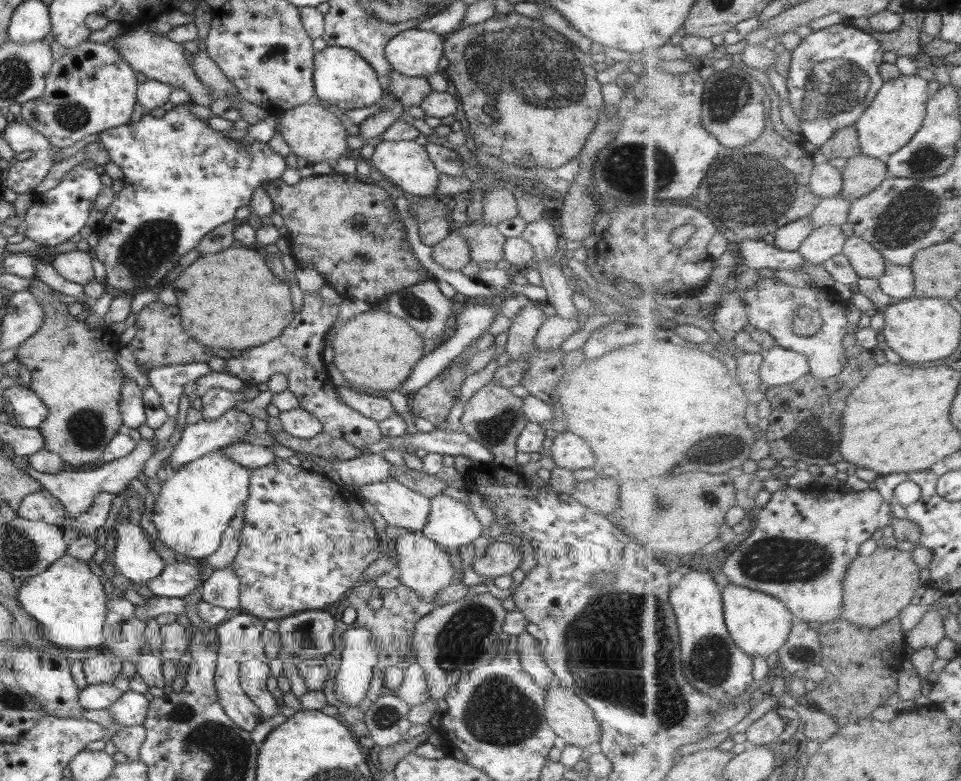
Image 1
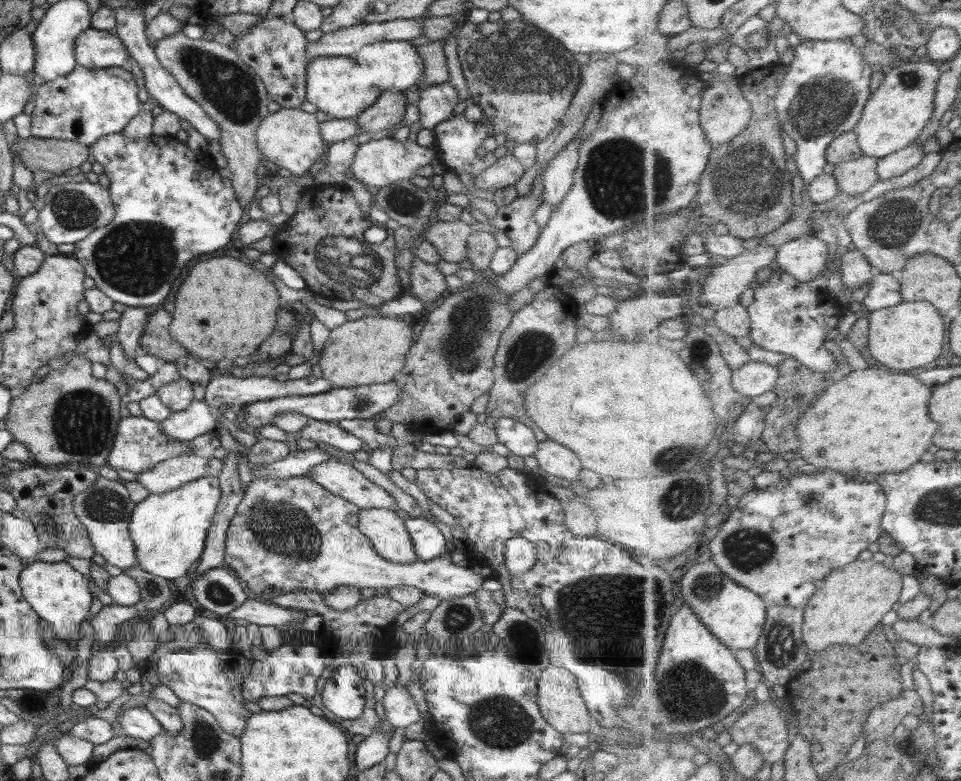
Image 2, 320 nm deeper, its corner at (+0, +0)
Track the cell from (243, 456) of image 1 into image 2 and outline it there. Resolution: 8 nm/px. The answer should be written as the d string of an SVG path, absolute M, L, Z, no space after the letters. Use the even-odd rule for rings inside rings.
M194 452L177 455L136 474L134 480L139 482L148 494L163 494L205 476L209 458L211 459L196 456Z

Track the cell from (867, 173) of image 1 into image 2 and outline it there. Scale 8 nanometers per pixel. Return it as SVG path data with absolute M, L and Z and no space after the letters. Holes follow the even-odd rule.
M864 154L861 158L837 164L832 174L837 179L840 190L852 195L867 192L881 180L878 173L879 159Z

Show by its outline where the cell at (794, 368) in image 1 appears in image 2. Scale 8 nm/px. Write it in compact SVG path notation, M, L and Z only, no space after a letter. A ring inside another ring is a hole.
M752 360L741 369L733 369L733 387L751 398L774 390L779 378L779 368L766 362Z

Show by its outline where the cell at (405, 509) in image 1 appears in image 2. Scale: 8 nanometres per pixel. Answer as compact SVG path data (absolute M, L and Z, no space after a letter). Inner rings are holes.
M334 458L316 464L308 470L307 476L327 492L341 497L358 509L391 509L397 511L394 498L382 488L369 482L349 463L339 463Z

